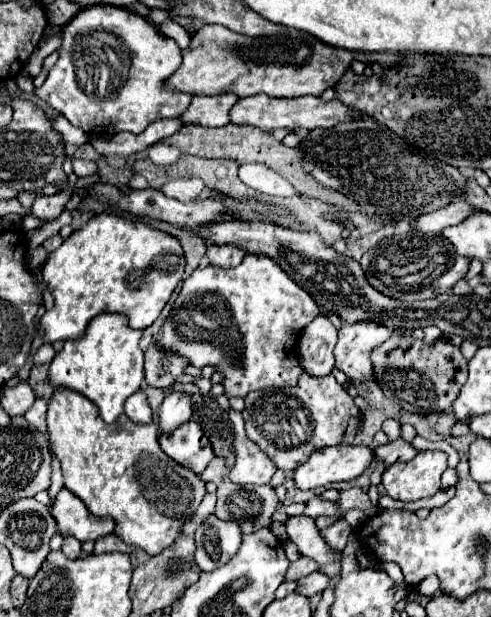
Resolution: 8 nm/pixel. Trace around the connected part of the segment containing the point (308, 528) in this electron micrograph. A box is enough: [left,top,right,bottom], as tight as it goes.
[286,516,342,566]

